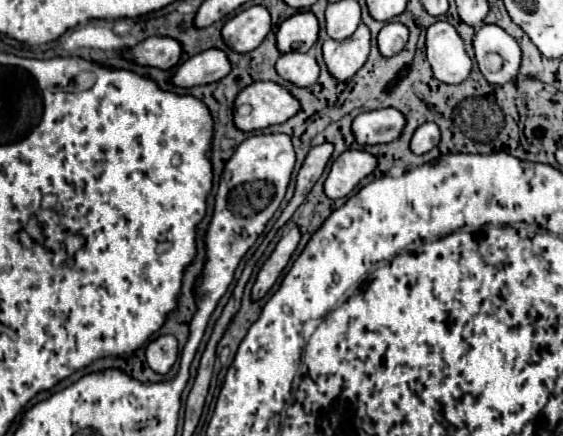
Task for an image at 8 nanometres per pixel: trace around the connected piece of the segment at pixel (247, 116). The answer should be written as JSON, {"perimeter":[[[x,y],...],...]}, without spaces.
{"perimeter":[[[255,82],[247,86],[235,100],[235,124],[239,124],[241,130],[263,130],[273,124],[283,124],[285,120],[293,118],[301,110],[299,100],[281,84],[275,82]]]}

